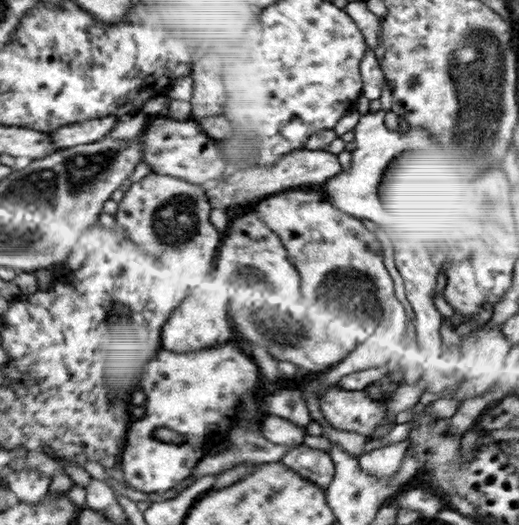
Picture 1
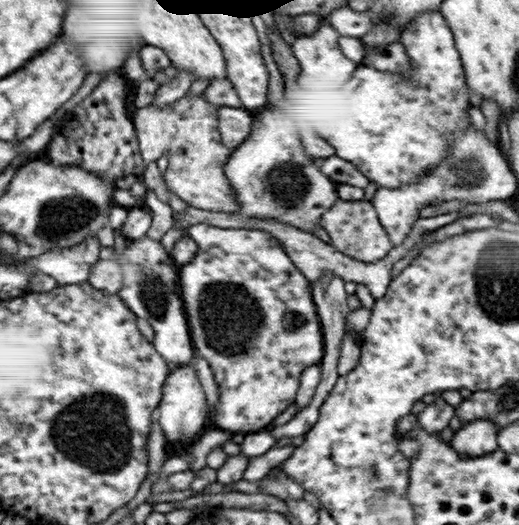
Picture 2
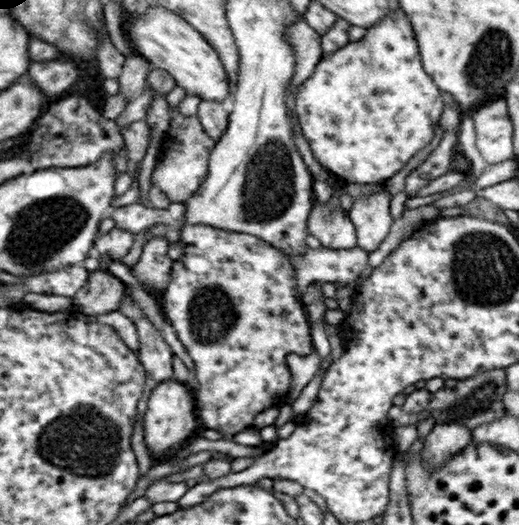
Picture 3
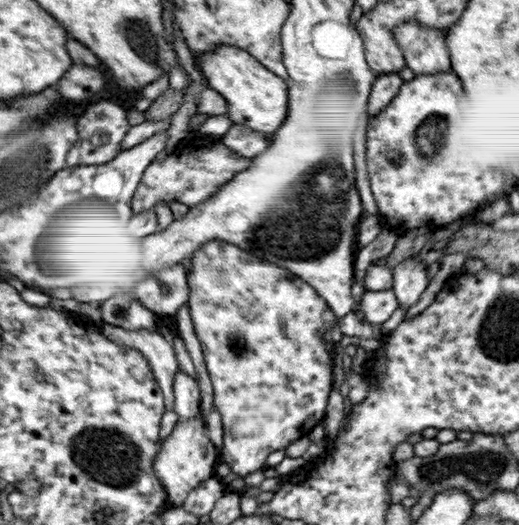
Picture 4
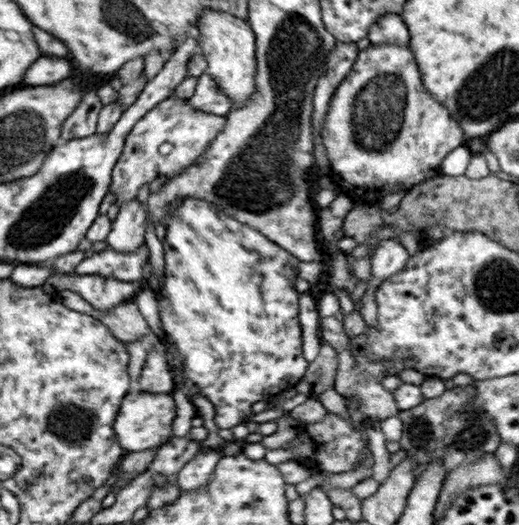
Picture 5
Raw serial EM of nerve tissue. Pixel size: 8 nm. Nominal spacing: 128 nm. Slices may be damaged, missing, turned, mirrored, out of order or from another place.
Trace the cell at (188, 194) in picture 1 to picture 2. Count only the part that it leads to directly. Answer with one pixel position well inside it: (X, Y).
(149, 275)

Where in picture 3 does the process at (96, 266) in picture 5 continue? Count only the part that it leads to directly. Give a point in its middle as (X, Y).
(154, 269)

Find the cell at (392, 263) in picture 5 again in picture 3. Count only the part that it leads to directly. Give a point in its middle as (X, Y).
(370, 213)

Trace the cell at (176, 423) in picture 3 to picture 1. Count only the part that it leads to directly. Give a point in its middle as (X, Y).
(199, 321)

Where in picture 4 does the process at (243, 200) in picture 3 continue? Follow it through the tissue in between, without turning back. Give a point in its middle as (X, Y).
(293, 215)

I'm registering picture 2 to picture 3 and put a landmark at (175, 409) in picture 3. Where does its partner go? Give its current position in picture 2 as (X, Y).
(187, 415)

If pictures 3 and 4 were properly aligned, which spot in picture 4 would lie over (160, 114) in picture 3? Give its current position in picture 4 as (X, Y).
(192, 123)

